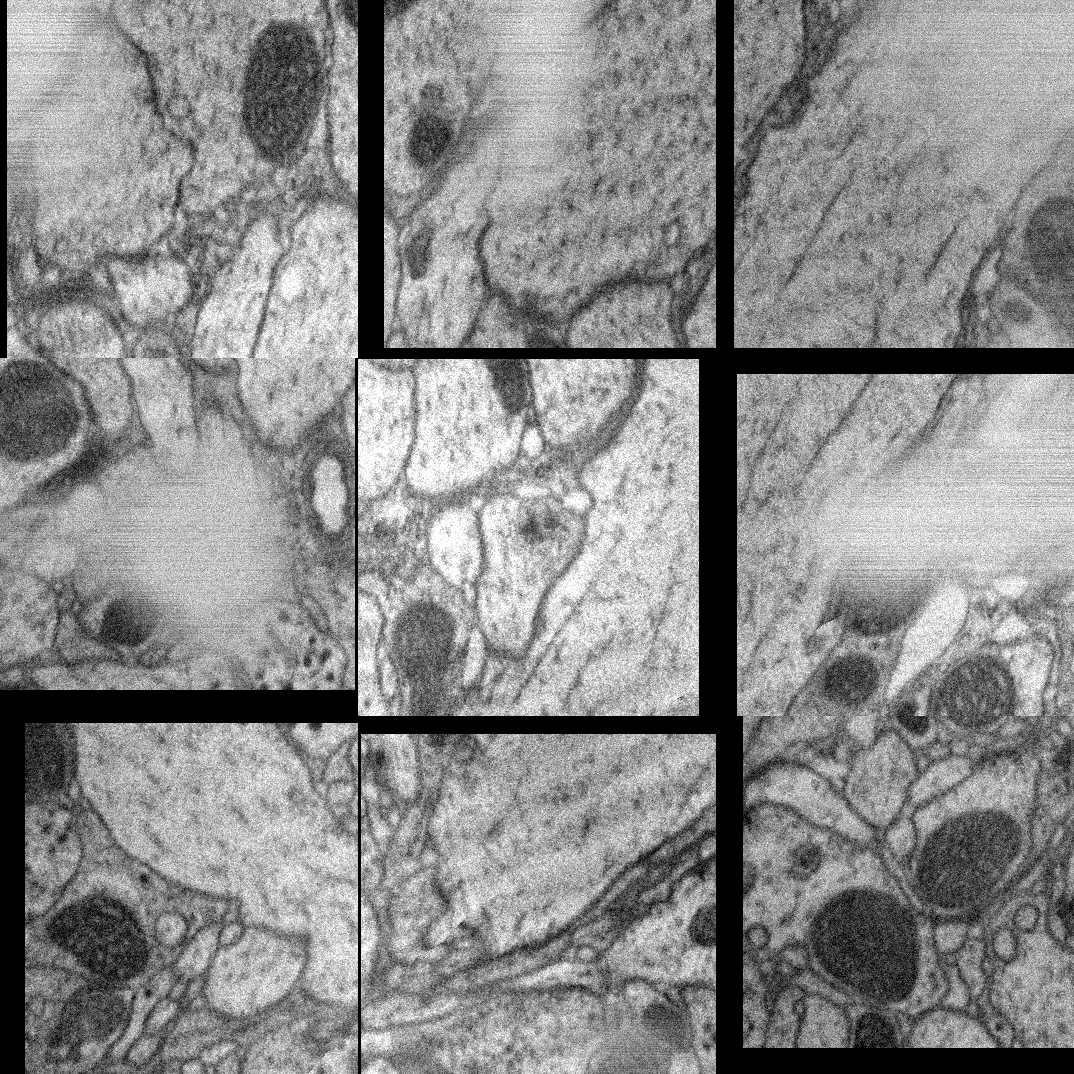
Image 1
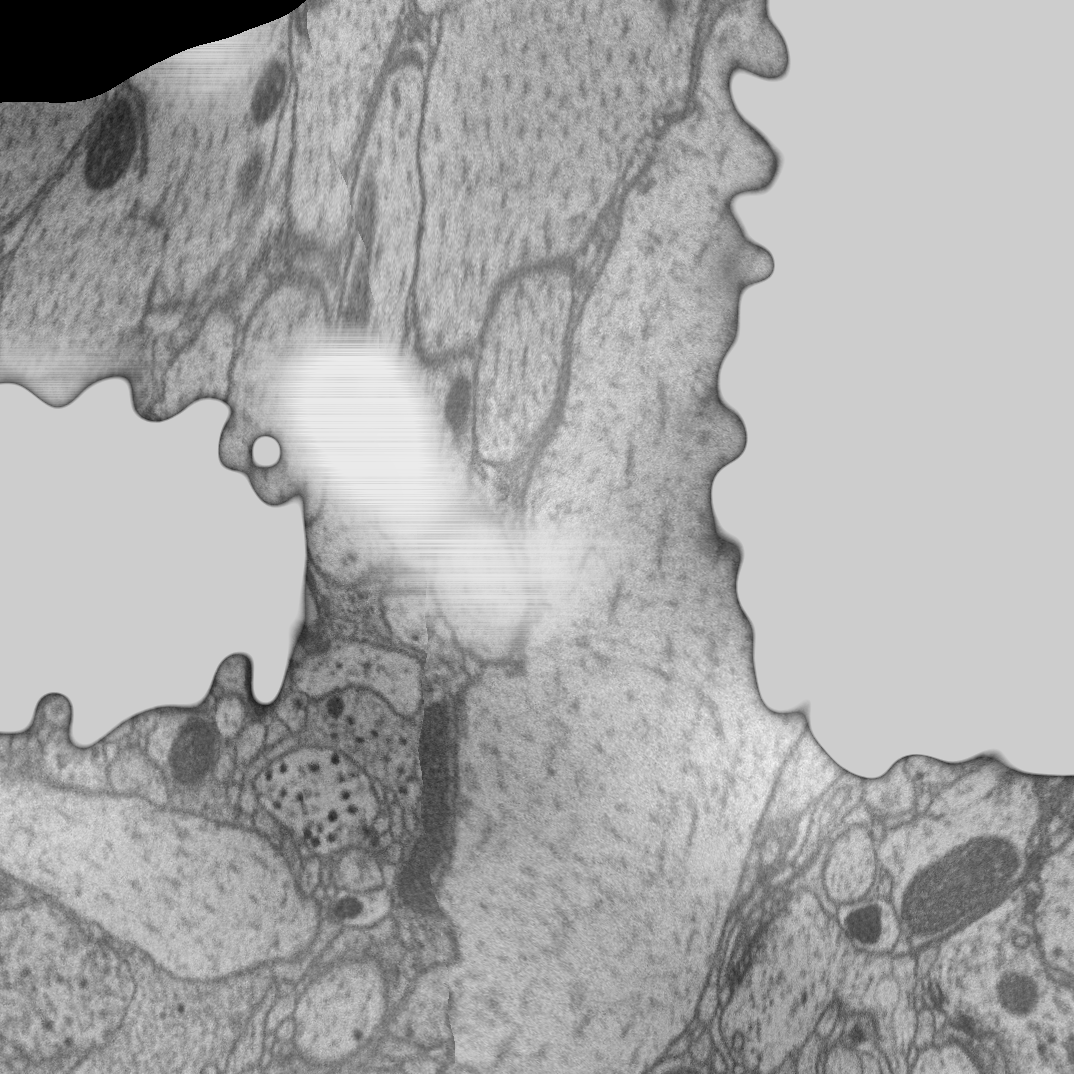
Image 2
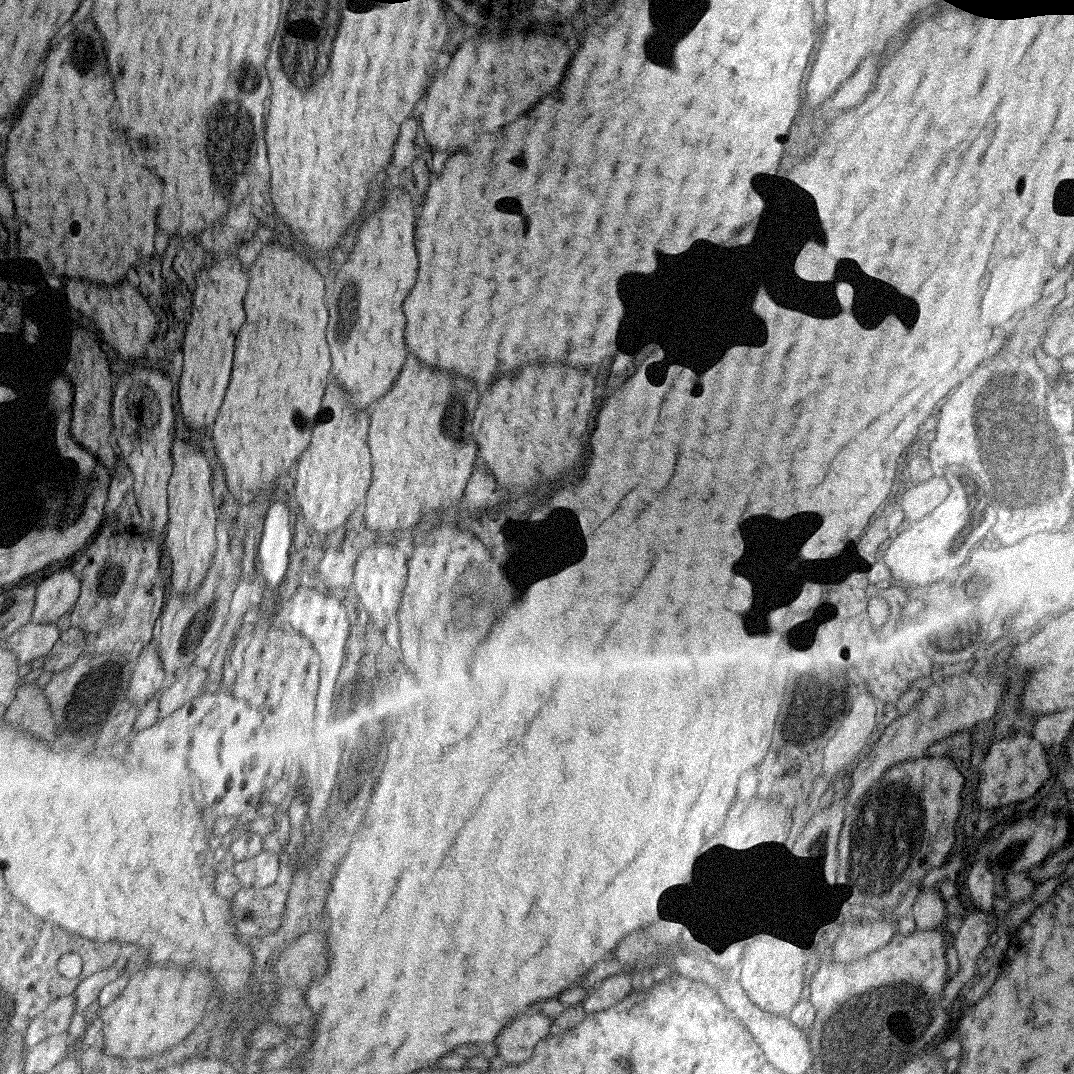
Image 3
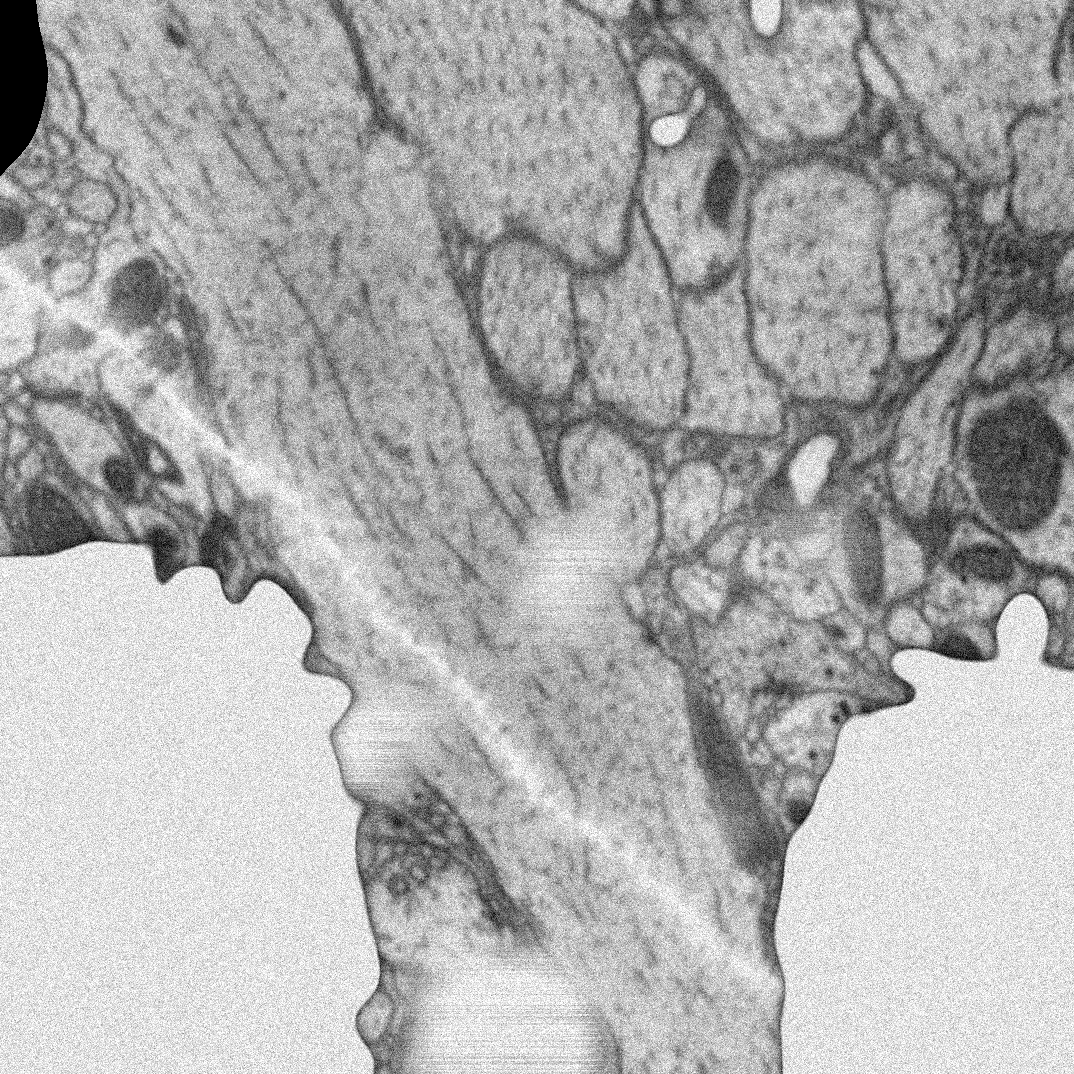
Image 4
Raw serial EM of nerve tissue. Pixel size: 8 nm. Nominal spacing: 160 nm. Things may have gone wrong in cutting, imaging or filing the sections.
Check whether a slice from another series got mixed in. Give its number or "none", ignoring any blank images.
none

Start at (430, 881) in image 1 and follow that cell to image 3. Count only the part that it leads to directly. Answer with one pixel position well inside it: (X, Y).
(305, 959)

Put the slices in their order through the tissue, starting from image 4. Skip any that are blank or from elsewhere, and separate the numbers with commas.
4, 2, 3, 1

